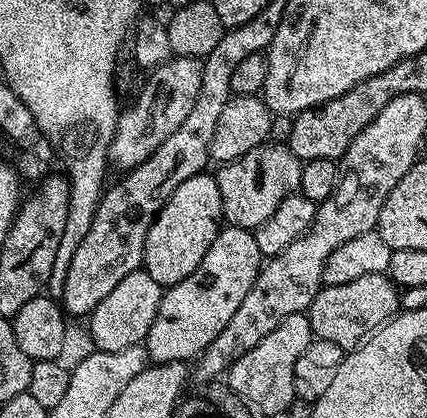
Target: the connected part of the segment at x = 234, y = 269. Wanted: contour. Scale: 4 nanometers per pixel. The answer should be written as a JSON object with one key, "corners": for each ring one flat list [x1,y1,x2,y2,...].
{"corners":[[223,227,216,239,212,239,208,255,200,259,200,267,196,267,188,279,180,279,180,283,163,292,160,311,156,311,156,319,144,342,147,358,154,363,189,362,197,358,209,347,212,339,224,331,224,323,232,319,236,307,244,303,244,295,252,291,252,283,256,283,263,264,262,252,256,247,251,230]]}

